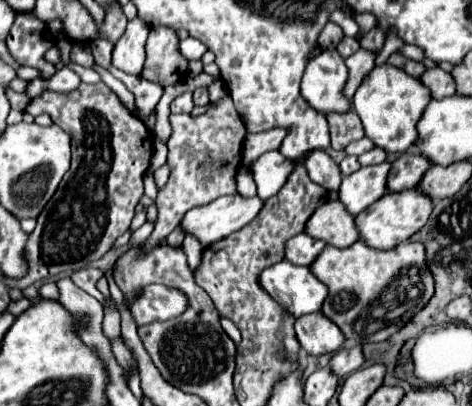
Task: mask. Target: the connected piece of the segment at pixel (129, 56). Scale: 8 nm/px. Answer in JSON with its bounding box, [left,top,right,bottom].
[113,18,149,74]

